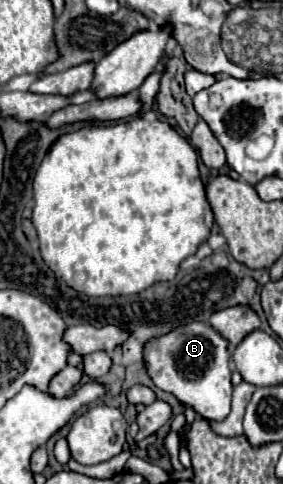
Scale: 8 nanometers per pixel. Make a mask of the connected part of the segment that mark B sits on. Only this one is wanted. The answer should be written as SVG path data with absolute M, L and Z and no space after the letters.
M190 323L170 331L164 337L146 343L146 369L152 381L174 393L182 403L194 407L194 411L208 421L222 421L230 413L232 383L230 383L230 347L208 323Z

